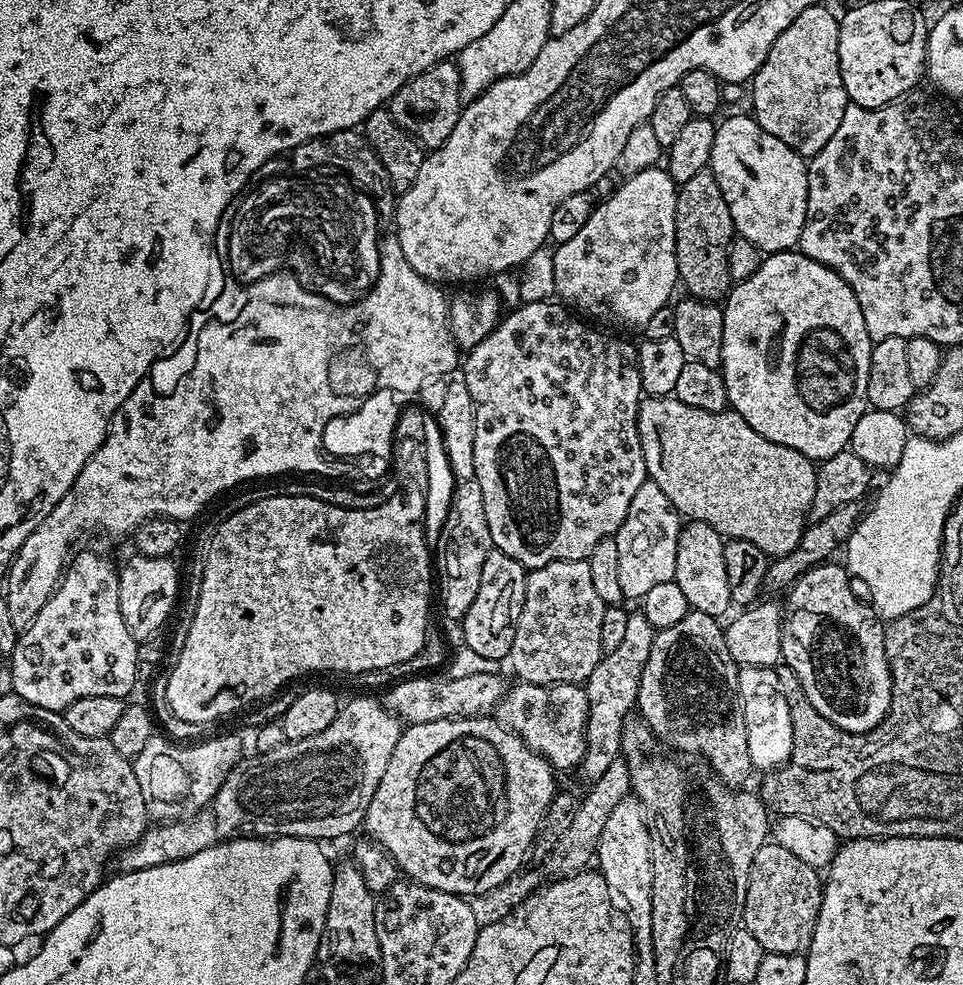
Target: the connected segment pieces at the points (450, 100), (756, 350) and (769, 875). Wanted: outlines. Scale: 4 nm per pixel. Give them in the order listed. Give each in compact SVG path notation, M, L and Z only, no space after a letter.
M451 59L440 61L432 68L427 68L412 80L407 80L392 95L390 114L407 132L412 133L425 149L440 148L446 138L450 138L450 130L458 122L462 111L462 93L460 91L460 70Z
M789 250L765 255L750 278L731 285L722 307L724 321L722 322L720 368L731 411L746 418L749 426L758 430L758 434L762 434L762 438L766 438L770 442L778 442L782 446L790 446L794 450L798 450L800 455L805 456L807 460L823 462L834 454L845 451L849 447L852 431L858 418L863 416L869 407L868 375L870 374L870 358L874 343L872 335L866 330L866 318L862 318L862 306L858 306L858 298L854 298L854 290L850 290L850 286L833 268L827 268L817 260L811 260L799 250Z
M766 842L754 854L754 862L750 866L746 898L742 909L742 924L754 938L764 947L765 953L777 952L794 956L803 953L812 940L812 931L816 928L816 915L820 912L822 899L822 876L817 869L812 868L802 858L794 858L790 850L781 844Z

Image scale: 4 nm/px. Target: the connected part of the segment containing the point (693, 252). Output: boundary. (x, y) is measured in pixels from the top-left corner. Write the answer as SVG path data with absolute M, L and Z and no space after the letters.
M710 170L694 174L694 178L679 185L676 194L676 274L679 283L692 291L689 293L716 302L729 291L726 253L733 235L730 208Z

